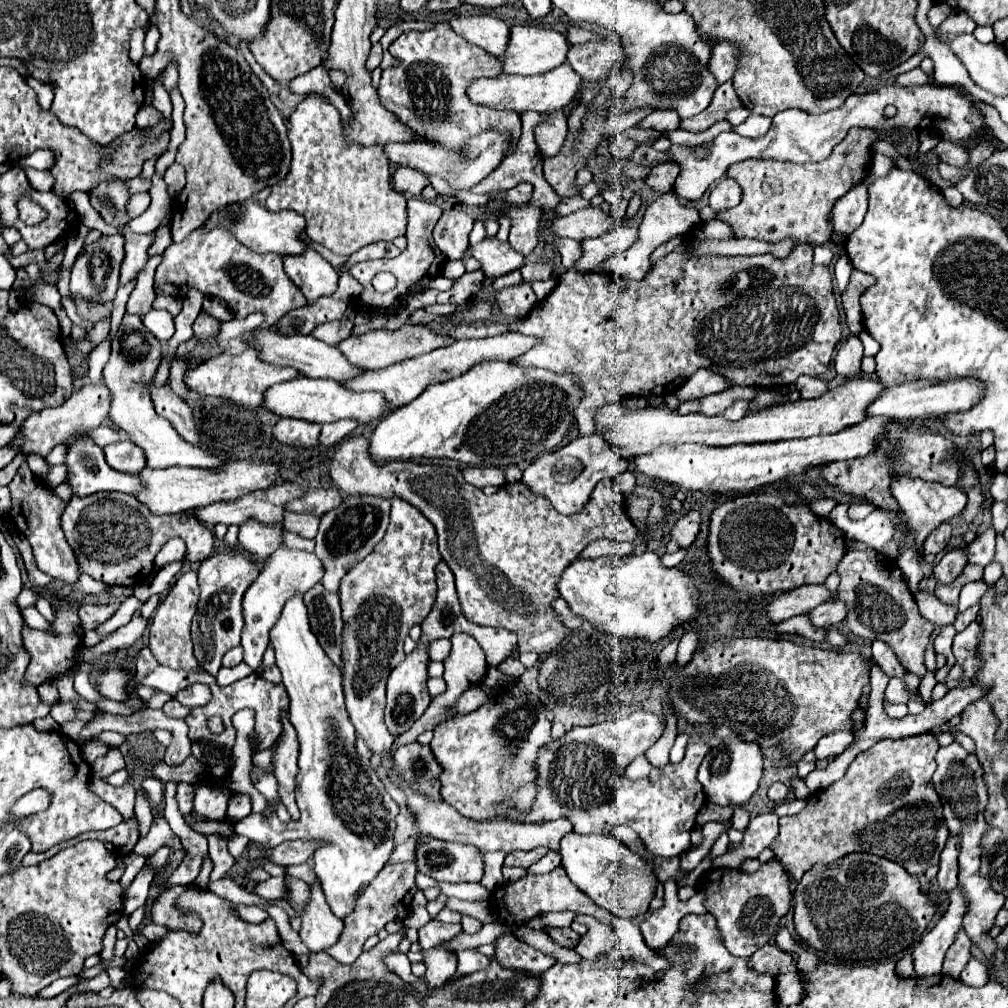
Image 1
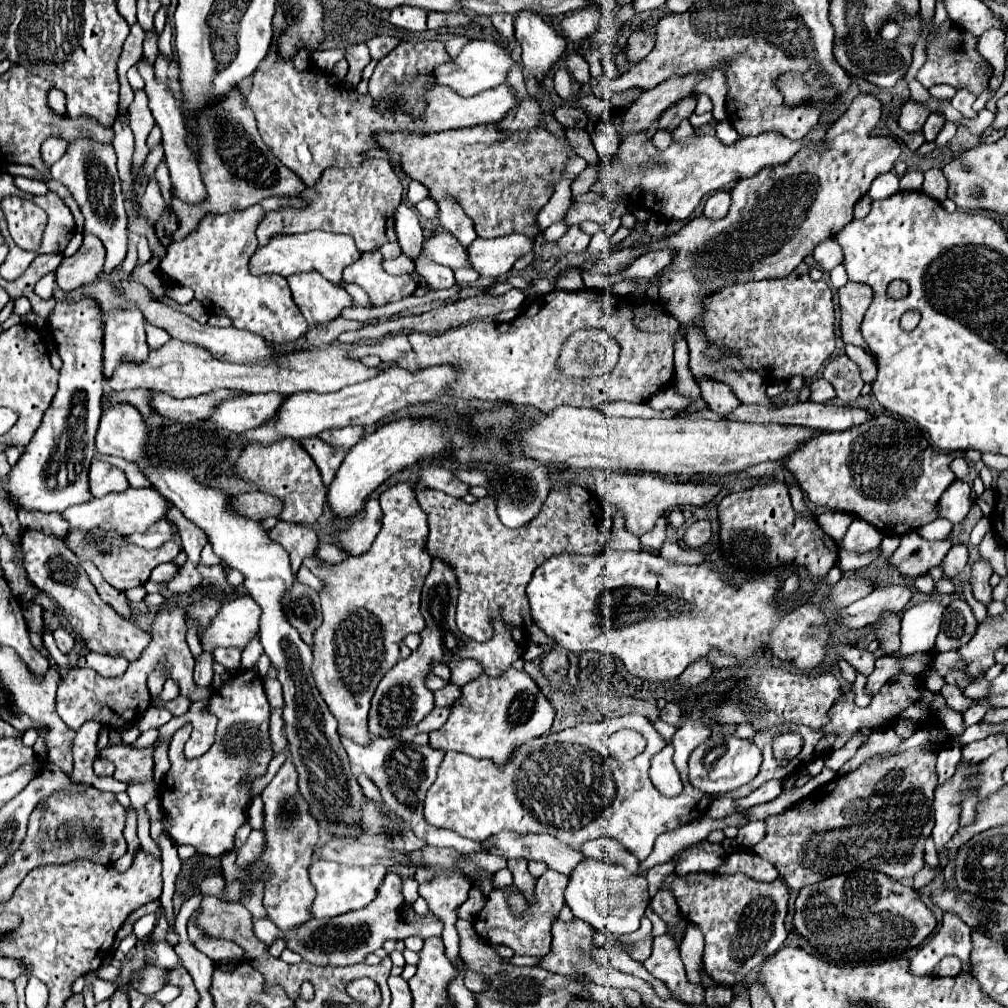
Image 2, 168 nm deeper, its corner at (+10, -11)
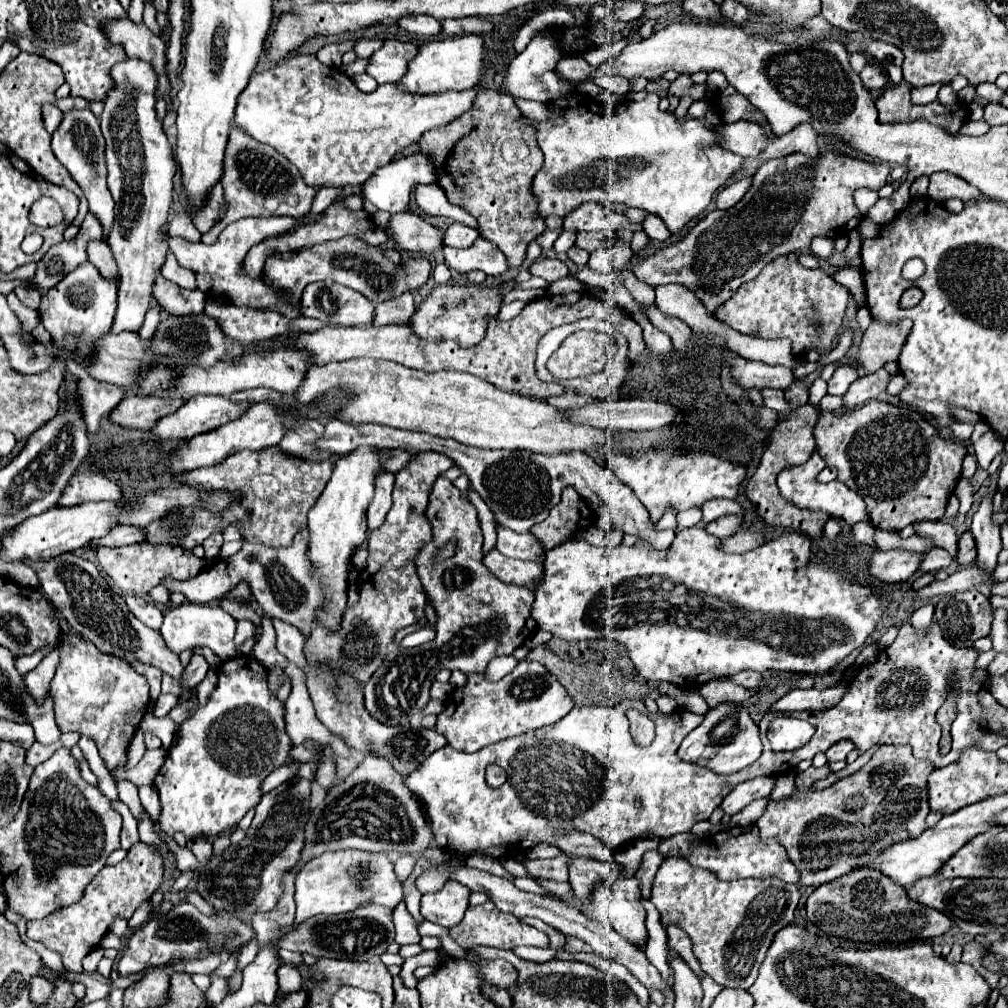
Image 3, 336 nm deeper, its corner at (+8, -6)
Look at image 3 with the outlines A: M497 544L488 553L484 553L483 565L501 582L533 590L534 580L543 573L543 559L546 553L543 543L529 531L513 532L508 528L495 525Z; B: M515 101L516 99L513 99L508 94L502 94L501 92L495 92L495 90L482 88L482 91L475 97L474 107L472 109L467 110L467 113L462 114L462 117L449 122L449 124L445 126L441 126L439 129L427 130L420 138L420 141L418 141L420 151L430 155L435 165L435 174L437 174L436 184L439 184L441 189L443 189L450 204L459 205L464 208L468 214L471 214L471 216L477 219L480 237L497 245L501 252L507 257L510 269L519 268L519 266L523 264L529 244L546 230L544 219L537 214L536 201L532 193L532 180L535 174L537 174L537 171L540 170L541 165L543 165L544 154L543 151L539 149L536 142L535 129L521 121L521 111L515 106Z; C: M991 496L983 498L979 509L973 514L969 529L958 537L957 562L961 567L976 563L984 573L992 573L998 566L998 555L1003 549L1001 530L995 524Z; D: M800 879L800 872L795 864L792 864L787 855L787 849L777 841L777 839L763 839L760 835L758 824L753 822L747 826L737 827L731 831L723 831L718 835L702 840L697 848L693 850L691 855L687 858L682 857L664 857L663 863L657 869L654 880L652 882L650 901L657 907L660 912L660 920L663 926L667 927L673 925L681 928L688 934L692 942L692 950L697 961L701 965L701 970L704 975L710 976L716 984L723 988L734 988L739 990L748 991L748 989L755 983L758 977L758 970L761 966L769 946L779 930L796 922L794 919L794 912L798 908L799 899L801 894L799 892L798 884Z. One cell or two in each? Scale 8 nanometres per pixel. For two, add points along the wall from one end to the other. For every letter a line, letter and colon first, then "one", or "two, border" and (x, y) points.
A: two, border (496, 547), (504, 556), (542, 560)
B: one
C: two, border (969, 528), (974, 538), (976, 562)
D: two, border (686, 858), (694, 867), (707, 869), (721, 880), (773, 876), (797, 885)

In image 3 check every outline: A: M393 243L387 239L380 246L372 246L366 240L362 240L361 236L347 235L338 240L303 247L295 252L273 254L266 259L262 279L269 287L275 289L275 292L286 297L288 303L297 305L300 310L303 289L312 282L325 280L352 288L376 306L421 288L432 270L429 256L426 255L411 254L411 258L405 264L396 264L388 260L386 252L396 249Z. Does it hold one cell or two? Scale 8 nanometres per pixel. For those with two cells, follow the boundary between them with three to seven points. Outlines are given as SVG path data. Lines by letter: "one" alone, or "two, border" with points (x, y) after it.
A: one

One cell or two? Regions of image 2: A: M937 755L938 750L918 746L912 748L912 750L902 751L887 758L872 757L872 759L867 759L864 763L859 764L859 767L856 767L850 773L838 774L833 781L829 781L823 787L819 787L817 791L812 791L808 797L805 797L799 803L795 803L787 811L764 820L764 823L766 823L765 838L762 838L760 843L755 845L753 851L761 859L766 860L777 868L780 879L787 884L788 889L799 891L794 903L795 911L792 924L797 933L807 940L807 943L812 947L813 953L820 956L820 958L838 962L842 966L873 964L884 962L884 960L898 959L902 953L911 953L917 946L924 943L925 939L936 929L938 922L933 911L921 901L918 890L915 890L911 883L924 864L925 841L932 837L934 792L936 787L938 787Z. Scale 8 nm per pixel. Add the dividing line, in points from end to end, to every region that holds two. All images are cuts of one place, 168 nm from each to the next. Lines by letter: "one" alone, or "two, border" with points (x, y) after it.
A: two, border (910, 883), (892, 878), (878, 870), (857, 868), (832, 874), (798, 890)

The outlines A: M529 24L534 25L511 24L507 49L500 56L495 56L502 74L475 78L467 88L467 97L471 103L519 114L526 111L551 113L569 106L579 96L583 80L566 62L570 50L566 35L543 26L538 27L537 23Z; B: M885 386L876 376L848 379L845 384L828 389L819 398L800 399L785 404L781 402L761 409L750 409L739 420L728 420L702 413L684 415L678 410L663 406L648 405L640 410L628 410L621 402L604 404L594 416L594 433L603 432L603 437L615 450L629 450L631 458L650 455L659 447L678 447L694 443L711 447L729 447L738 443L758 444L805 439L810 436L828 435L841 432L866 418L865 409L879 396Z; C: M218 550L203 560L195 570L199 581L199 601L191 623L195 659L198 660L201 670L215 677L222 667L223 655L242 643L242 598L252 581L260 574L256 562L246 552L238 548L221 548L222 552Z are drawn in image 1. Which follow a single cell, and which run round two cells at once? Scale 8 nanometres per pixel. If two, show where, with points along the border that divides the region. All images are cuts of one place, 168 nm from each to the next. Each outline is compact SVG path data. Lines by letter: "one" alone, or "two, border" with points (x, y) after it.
A: two, border (565, 61), (551, 69), (534, 74), (502, 73)
B: one
C: one

